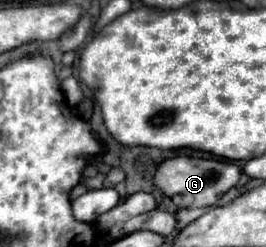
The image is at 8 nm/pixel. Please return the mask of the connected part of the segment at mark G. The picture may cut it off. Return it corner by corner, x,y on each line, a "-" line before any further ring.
175,157
163,161
157,169
155,183
157,187
173,199
177,207
205,207
215,205
221,195
233,189
241,179
241,169
231,161
217,161
217,159
199,159
199,157

